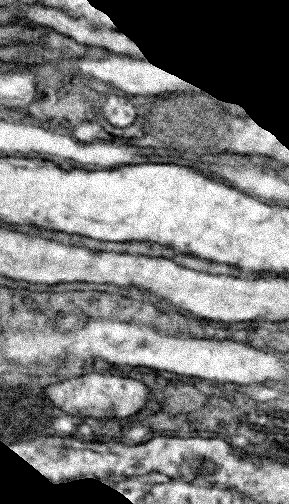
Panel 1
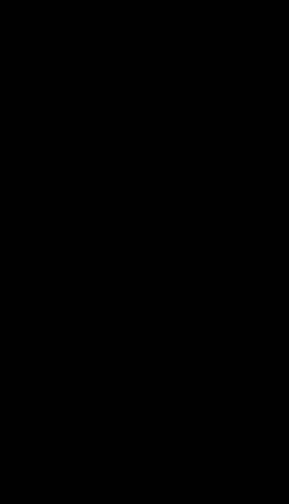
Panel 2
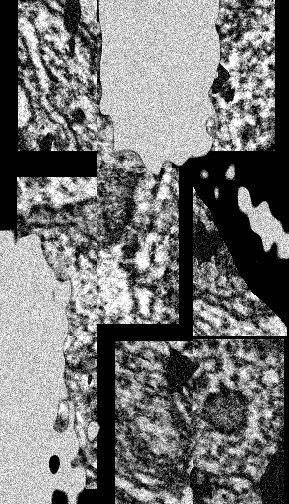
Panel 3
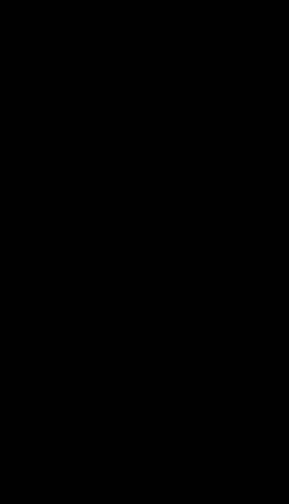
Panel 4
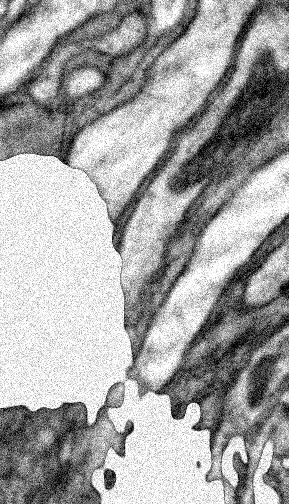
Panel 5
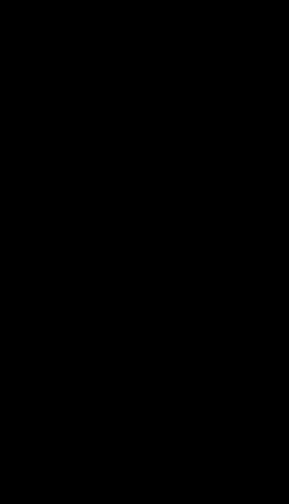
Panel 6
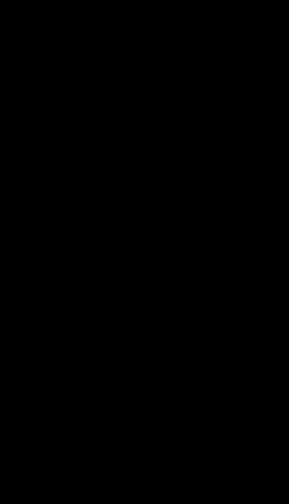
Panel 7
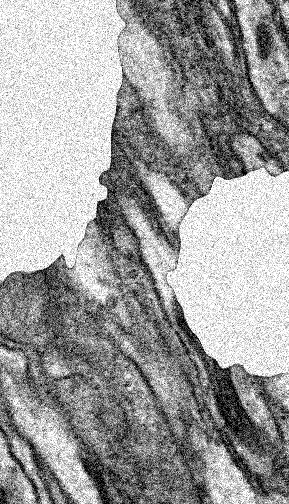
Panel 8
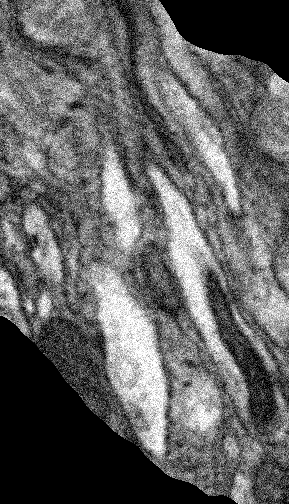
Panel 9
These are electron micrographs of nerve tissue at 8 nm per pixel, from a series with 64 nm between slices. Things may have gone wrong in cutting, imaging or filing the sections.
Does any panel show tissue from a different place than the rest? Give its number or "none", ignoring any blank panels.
3

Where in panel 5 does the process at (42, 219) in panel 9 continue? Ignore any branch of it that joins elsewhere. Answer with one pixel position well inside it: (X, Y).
(266, 285)

